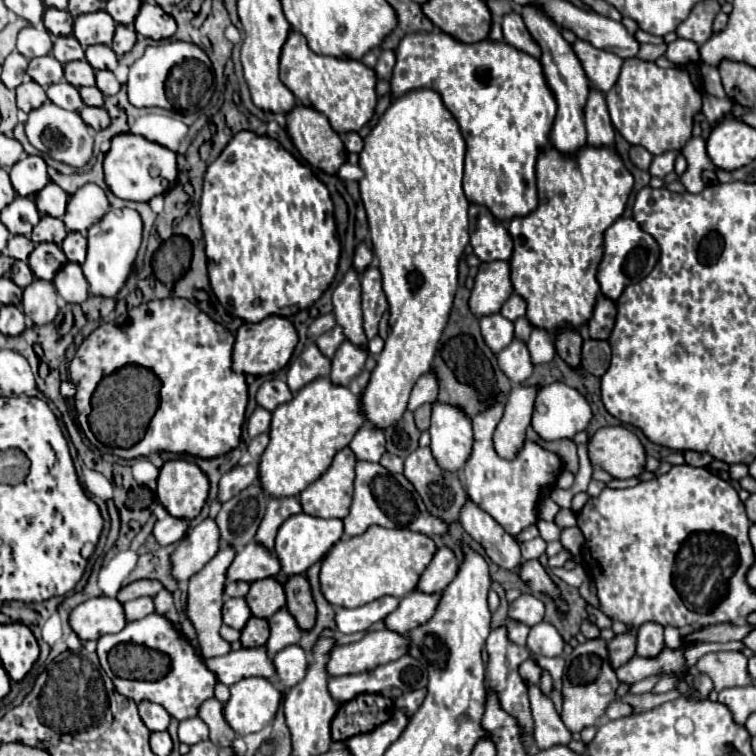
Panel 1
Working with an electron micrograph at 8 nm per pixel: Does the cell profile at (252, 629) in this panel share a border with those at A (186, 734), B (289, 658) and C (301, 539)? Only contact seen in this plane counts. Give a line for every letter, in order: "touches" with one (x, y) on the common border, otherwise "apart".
A: apart
B: apart
C: apart

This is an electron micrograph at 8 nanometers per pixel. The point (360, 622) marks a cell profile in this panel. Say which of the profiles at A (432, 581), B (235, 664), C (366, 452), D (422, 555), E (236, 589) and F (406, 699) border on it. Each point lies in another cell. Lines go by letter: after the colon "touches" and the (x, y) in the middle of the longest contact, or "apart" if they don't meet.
A: apart
B: apart
C: apart
D: touches (368, 602)
E: apart
F: apart

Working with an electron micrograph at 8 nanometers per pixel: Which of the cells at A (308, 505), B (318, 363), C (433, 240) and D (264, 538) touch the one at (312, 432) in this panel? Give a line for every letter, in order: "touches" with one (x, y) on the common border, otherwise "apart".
A: touches (324, 472)
B: touches (310, 382)
C: touches (360, 406)
D: touches (282, 497)

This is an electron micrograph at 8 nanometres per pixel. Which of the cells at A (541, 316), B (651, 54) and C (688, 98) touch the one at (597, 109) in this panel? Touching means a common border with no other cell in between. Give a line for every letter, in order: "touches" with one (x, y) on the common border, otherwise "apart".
A: touches (599, 147)
B: apart
C: touches (609, 114)

